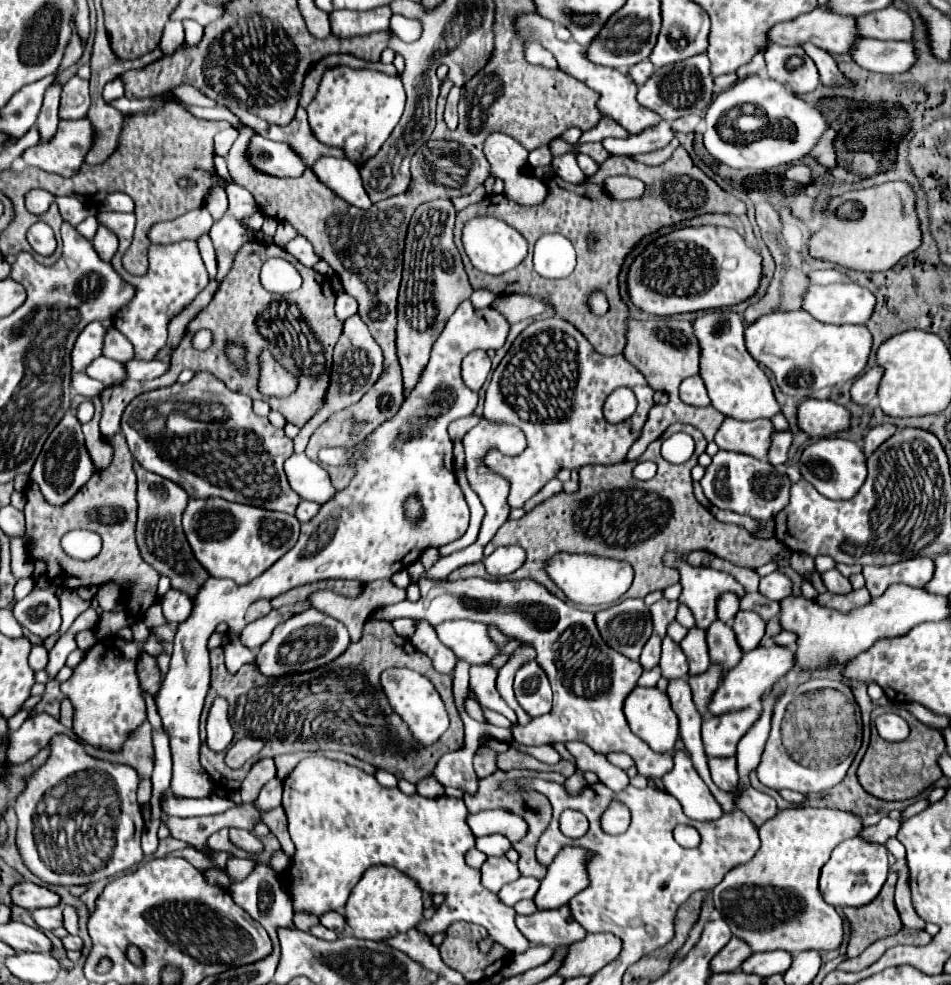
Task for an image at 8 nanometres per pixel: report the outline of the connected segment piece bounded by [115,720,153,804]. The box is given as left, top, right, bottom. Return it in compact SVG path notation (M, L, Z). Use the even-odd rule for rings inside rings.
M145 720L127 740L127 744L123 744L123 752L115 754L115 762L121 764L131 764L139 776L141 776L141 784L139 784L139 804L147 804L151 800L151 770L153 770L153 744L151 744L151 724Z

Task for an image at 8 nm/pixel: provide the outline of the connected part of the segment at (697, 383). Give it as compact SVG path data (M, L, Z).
M691 376L691 378L683 380L679 392L681 392L681 400L691 406L709 406L711 404L707 390L705 390L705 384L699 376Z

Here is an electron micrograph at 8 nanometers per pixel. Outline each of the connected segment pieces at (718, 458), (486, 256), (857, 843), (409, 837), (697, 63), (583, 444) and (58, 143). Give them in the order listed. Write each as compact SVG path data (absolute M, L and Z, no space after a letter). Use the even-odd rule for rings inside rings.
M719 450L713 456L713 462L705 468L701 486L707 500L721 510L747 514L757 520L775 520L775 516L787 506L791 480L787 478L787 474L765 460L757 460L739 452Z
M478 216L468 221L463 228L462 241L473 266L487 274L503 274L519 266L527 256L527 240L503 220L491 216Z
M853 836L851 840L841 842L833 852L831 860L821 868L819 890L823 898L833 906L863 906L869 904L881 890L887 880L889 862L887 848L883 844L871 844L861 836Z
M313 756L313 758L305 758L305 760L301 760L299 764L297 764L297 768L291 772L291 776L285 780L285 790L283 790L283 796L295 796L295 798L287 798L287 800L283 800L283 808L285 808L285 814L287 816L288 822L288 832L291 834L291 840L293 840L293 844L295 844L295 856L291 858L291 864L289 864L289 892L291 892L291 902L293 902L293 908L297 910L297 912L311 912L311 914L317 914L317 916L321 916L321 914L325 914L325 912L329 912L329 910L341 910L343 906L345 906L345 902L347 902L347 898L349 898L349 892L353 890L353 886L359 882L359 878L363 876L363 872L369 868L369 866L375 866L375 864L385 864L385 866L395 866L397 870L401 870L401 872L405 872L407 876L411 876L411 878L415 878L417 882L419 882L419 886L425 890L425 892L429 892L429 894L445 894L445 902L439 906L439 910L435 912L435 916L428 920L422 920L416 928L422 931L425 930L427 934L435 934L435 932L443 932L447 926L451 926L453 922L459 922L459 920L465 920L465 922L473 922L473 924L481 924L481 926L485 926L487 928L487 932L489 932L489 940L493 940L493 942L499 942L499 944L503 944L505 948L509 948L511 952L523 952L523 950L527 950L529 948L529 940L519 932L519 928L515 926L515 910L511 908L511 906L503 906L503 902L499 900L499 896L497 894L493 894L493 892L489 892L483 884L481 884L481 872L479 870L475 870L475 868L471 868L471 866L467 866L465 864L465 852L469 850L469 848L473 848L475 846L475 836L473 836L473 832L471 832L471 828L467 826L467 808L465 808L465 804L463 804L463 800L461 798L449 798L449 796L439 796L439 798L425 798L425 796L419 796L419 794L415 794L415 796L407 796L407 794L403 794L399 788L385 788L385 786L381 786L377 780L375 780L375 776L369 776L367 772L363 772L363 770L359 770L359 768L355 768L355 766L349 766L349 764L345 764L345 762L337 762L337 760L329 760L329 758L321 758L321 756Z
M699 54L687 60L681 60L677 64L669 64L663 68L657 68L655 74L639 88L637 100L639 104L643 104L645 108L655 110L663 120L677 120L687 114L703 114L707 110L707 106L713 100L713 76L711 76L711 62L707 58L707 54Z
M559 316L535 320L515 338L509 352L495 368L483 412L483 416L491 420L519 426L529 442L527 452L517 458L489 452L485 462L511 482L509 506L523 506L557 476L559 468L573 470L585 464L623 462L629 448L639 438L653 404L651 386L623 354L603 356L595 352L589 340L571 322ZM621 386L637 394L637 412L619 424L609 424L603 416L603 404L607 396Z
M89 118L61 120L53 140L25 150L23 160L29 166L59 174L75 176L95 142L97 130Z

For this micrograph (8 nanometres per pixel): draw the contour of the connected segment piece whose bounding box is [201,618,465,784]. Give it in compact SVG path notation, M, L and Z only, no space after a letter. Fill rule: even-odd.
M371 618L363 626L361 640L353 642L345 652L345 656L339 656L339 660L333 660L331 664L325 664L315 670L287 674L279 678L263 676L255 664L245 664L237 674L229 674L223 662L223 648L221 646L213 648L211 690L205 700L201 722L205 726L213 698L223 696L229 700L229 714L231 720L235 722L237 736L241 736L245 730L247 734L257 734L257 730L271 730L269 736L261 736L265 740L265 748L259 752L259 756L255 756L255 762L261 758L275 758L277 754L287 754L287 752L339 750L363 762L369 762L375 768L387 770L397 778L417 784L433 774L433 768L441 754L463 748L463 740L465 740L463 720L455 708L451 686L453 686L451 676L437 674L431 668L431 660L423 656L419 650L415 650L409 640L397 636L391 622L381 622ZM361 648L389 648L389 668L391 666L409 668L419 674L425 674L433 682L433 686L439 690L441 698L445 700L451 718L451 726L437 740L437 744L429 744L427 748L423 748L423 744L415 742L411 730L403 724L403 720L399 720L395 712L387 710L387 700L383 700L379 694L381 692L379 682L375 682L375 678L369 678L371 660L367 656L361 656L359 652Z

